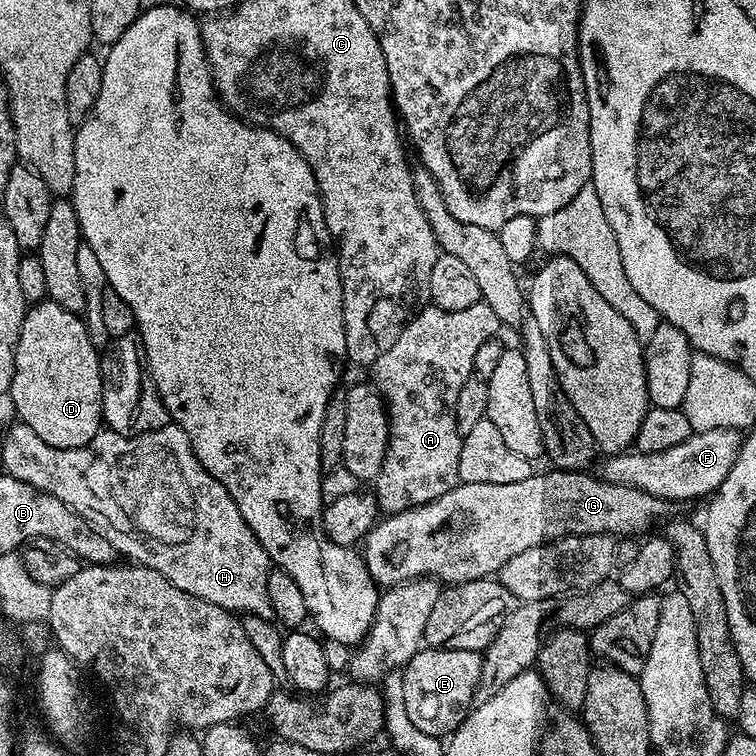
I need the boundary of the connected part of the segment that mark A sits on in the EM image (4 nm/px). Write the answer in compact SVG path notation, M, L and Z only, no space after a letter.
M483 302L466 306L466 310L427 307L409 319L408 325L398 334L394 346L379 356L370 369L371 383L383 396L384 406L388 409L388 449L382 470L378 470L374 481L376 506L384 514L405 512L426 502L434 502L434 498L442 498L446 490L460 483L458 454L462 454L462 437L454 414L458 390L462 390L469 376L473 375L475 368L472 367L476 364L480 347L502 328L498 314L494 314L494 310L490 310L490 306Z

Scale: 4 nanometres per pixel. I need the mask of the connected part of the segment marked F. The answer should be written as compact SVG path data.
M737 429L730 430L706 430L705 432L693 432L690 438L686 438L686 442L673 446L670 450L662 450L658 454L642 454L635 450L627 452L618 452L608 454L599 461L600 472L599 479L617 484L618 486L634 486L648 494L654 494L667 500L675 502L675 500L694 500L698 496L703 498L711 497L718 486L722 486L722 482L726 478L726 474L730 472L730 466L734 466L734 462L740 453L740 445L742 436Z

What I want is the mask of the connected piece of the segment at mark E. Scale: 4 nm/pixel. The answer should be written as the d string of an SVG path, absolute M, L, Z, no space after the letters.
M421 647L402 668L403 697L407 715L415 728L422 730L423 734L451 737L476 700L476 687L482 674L483 661L483 655L474 650Z

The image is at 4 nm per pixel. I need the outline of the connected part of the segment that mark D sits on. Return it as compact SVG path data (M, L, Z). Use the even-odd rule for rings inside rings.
M45 298L25 311L15 349L12 375L12 407L15 419L30 426L30 430L34 430L34 434L38 434L42 442L55 448L77 448L89 444L102 428L102 378L101 353L90 338L87 324L77 313Z

